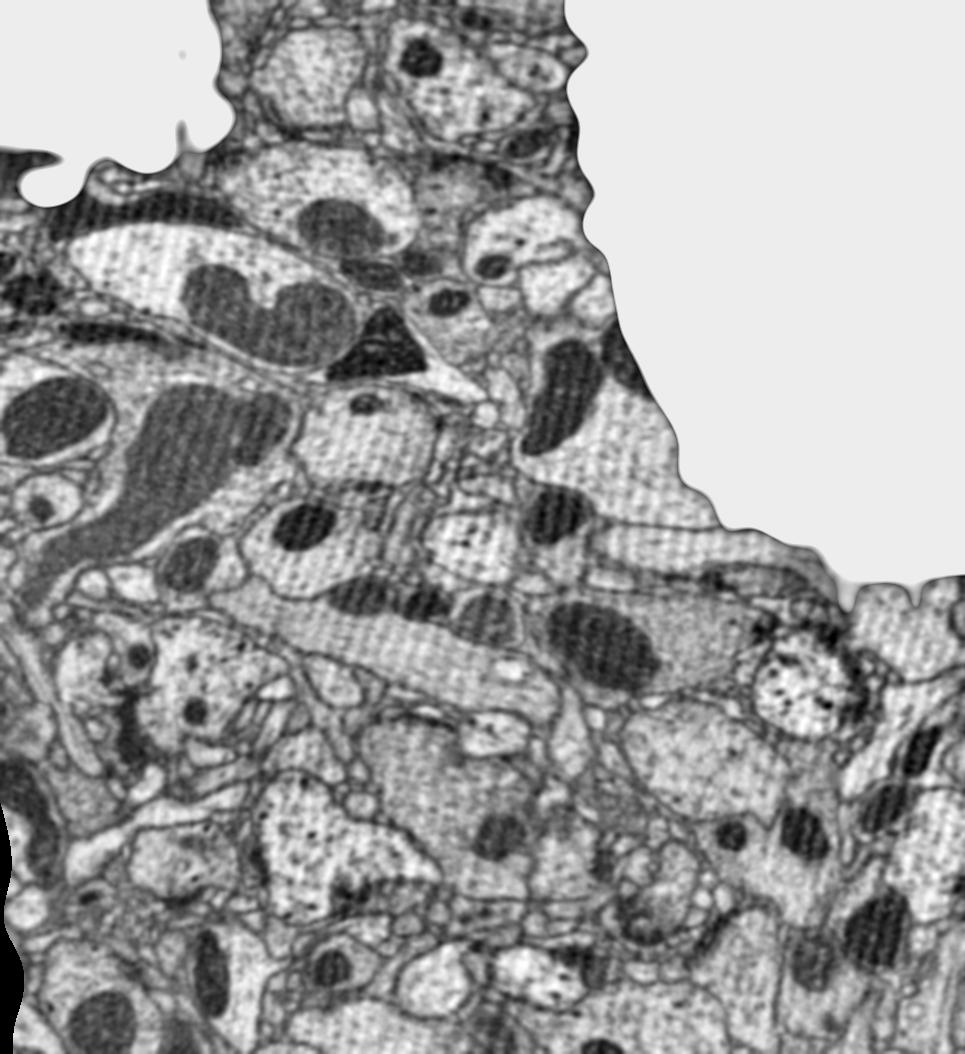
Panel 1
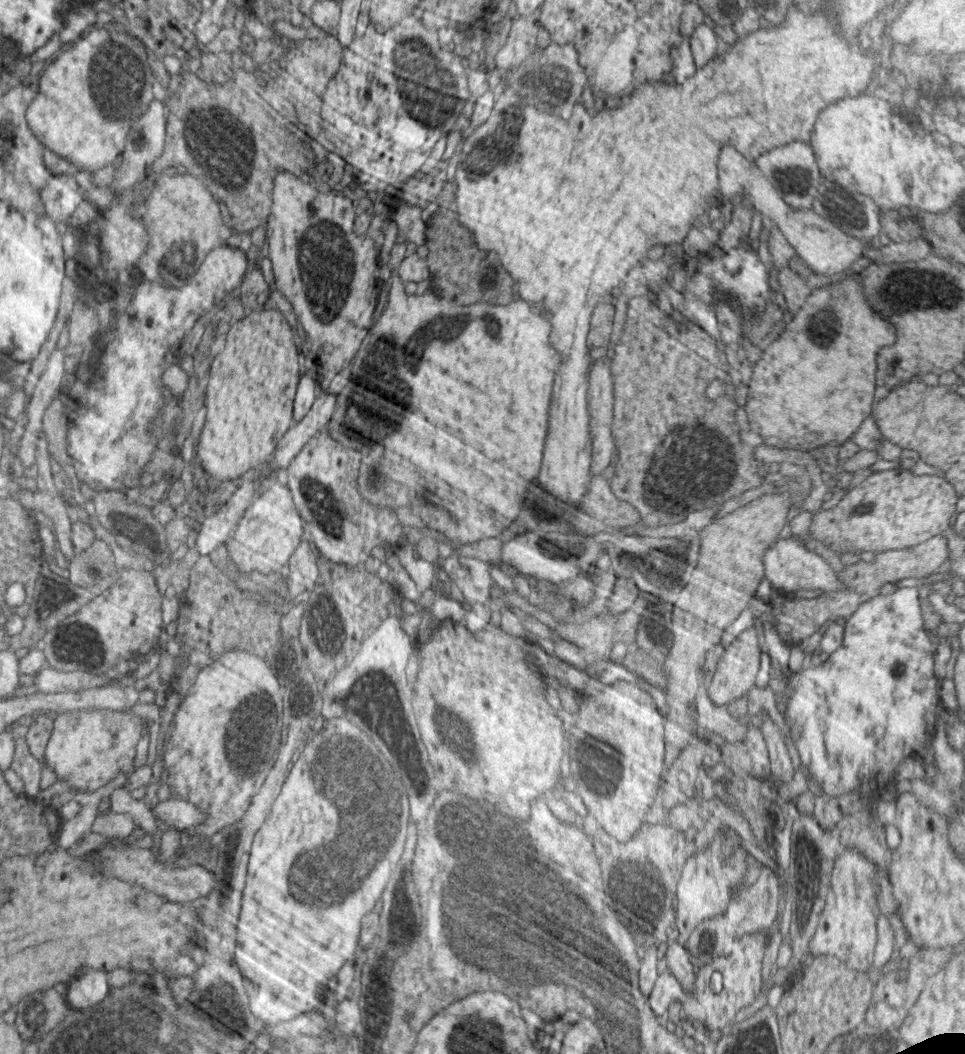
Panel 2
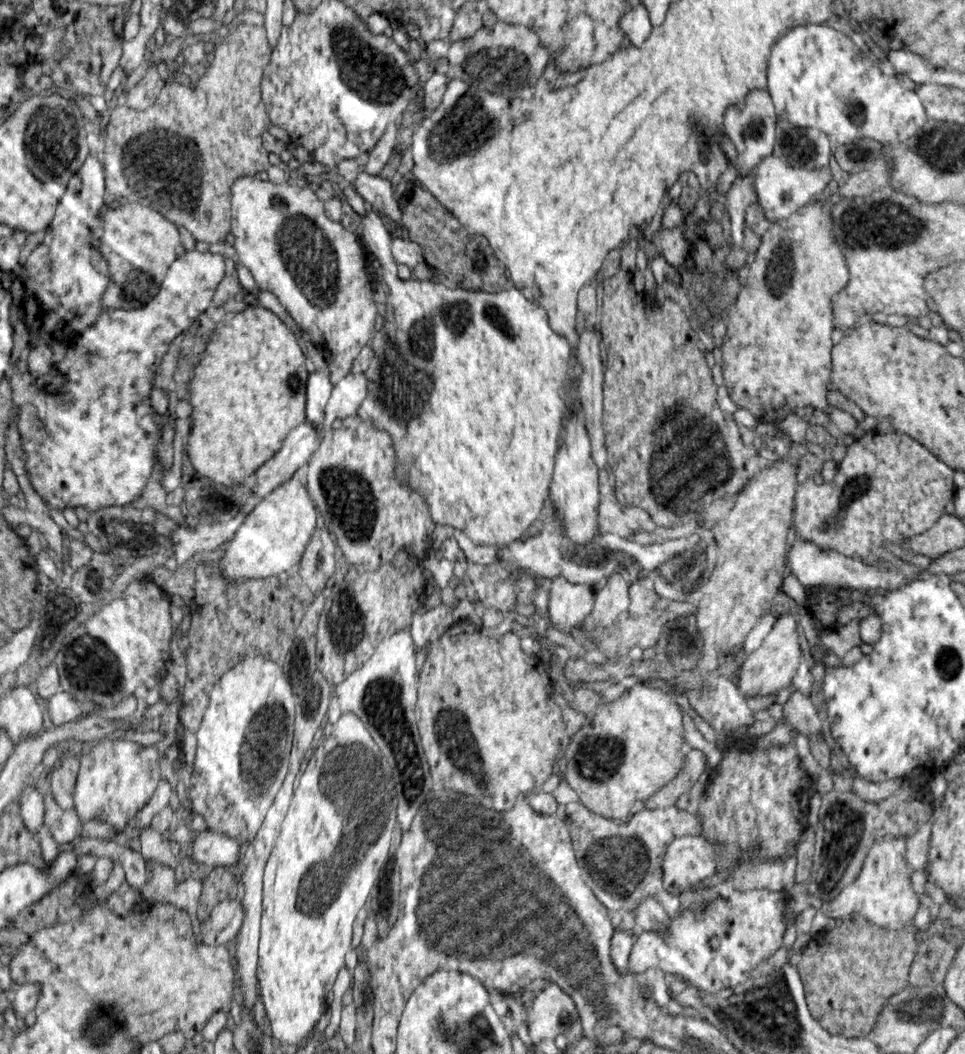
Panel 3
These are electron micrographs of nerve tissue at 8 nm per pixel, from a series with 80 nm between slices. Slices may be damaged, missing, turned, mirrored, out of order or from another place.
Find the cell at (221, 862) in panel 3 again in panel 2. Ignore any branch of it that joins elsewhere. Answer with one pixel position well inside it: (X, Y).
(178, 813)

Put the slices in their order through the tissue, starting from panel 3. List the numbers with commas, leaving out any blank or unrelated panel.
3, 2, 1

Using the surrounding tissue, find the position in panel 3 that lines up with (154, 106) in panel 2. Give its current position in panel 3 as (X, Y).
(91, 152)

